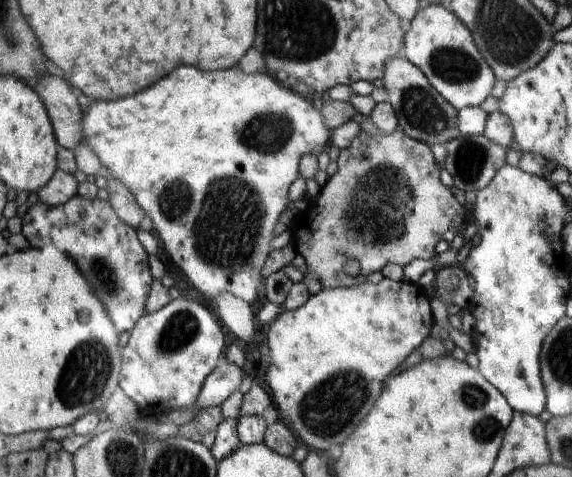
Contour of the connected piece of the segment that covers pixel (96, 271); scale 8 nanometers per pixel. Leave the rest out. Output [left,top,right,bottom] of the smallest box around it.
[22,193,154,333]

